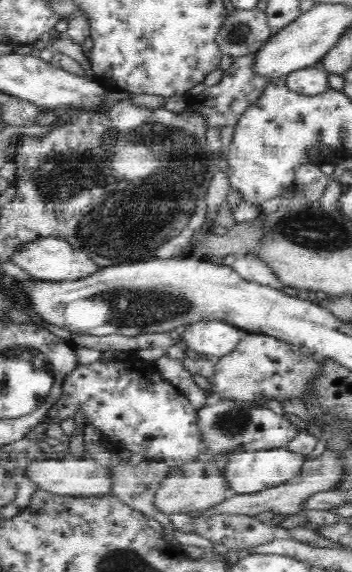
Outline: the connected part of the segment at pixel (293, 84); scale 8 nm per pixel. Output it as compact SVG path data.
M306 67L284 77L285 85L290 92L302 96L322 96L333 90L330 87L330 76L324 70Z

